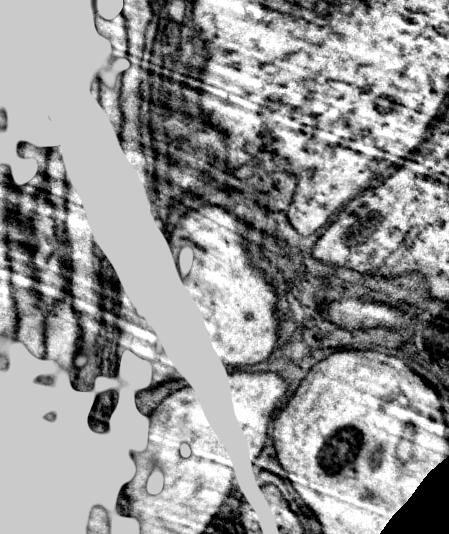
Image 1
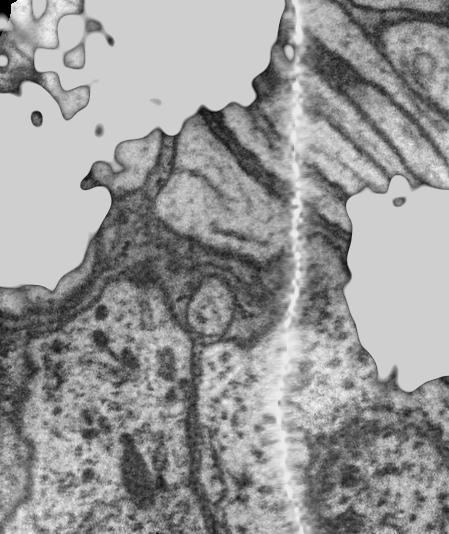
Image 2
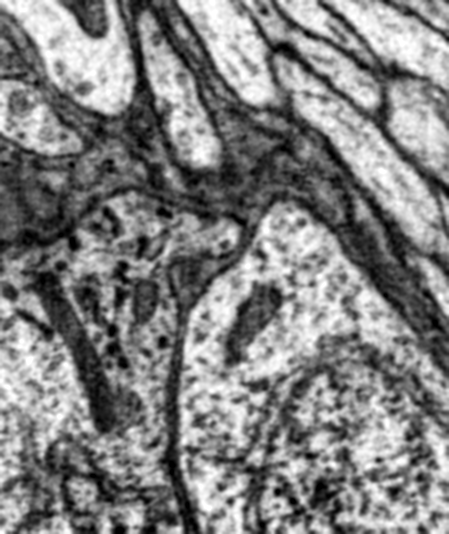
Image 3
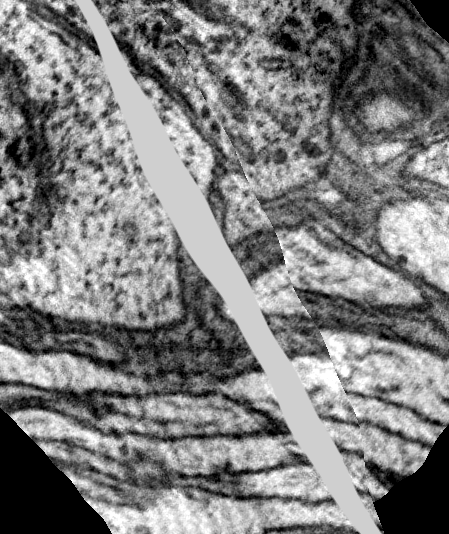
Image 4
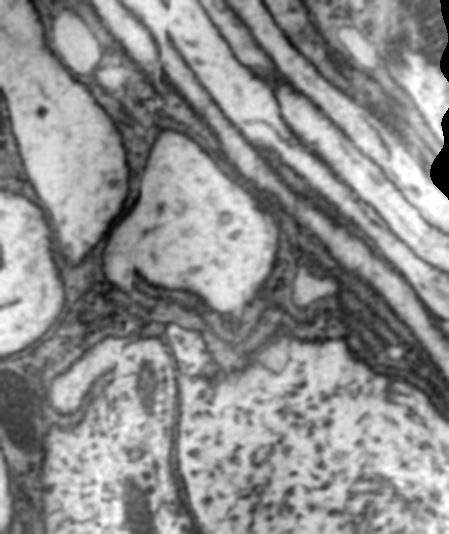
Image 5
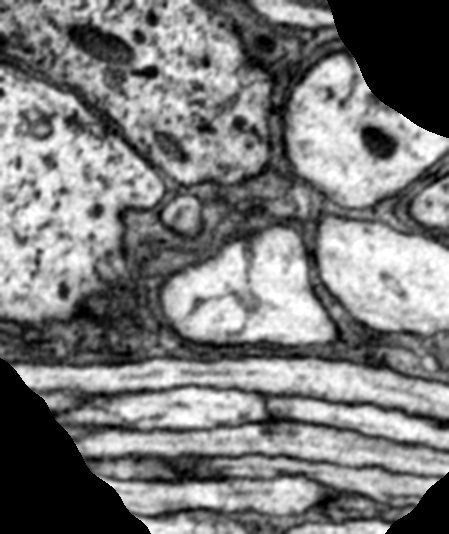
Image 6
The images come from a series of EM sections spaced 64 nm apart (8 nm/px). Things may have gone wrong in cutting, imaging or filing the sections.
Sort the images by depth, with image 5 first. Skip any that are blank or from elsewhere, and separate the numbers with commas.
5, 1, 6, 2, 4, 3

